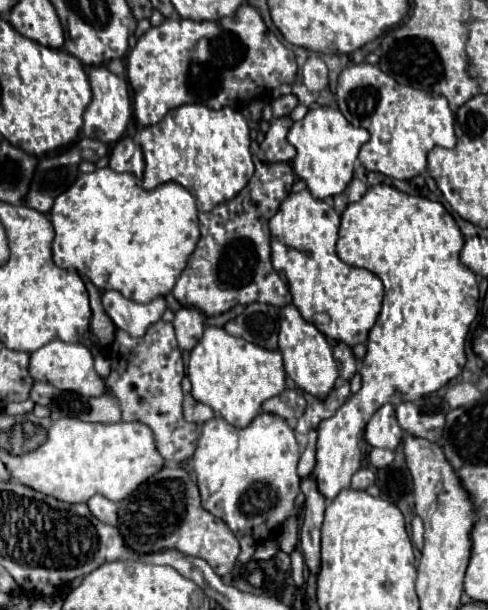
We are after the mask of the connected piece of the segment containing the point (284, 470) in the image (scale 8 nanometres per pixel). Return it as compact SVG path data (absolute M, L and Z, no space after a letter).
M259 413L251 425L239 429L229 425L225 419L215 417L201 427L201 437L197 441L197 449L193 455L193 469L197 473L197 485L201 491L203 507L227 523L227 527L235 533L235 537L251 535L255 539L267 539L283 521L291 515L297 515L295 497L299 493L299 443L295 439L295 431L287 425L285 419L273 413Z

